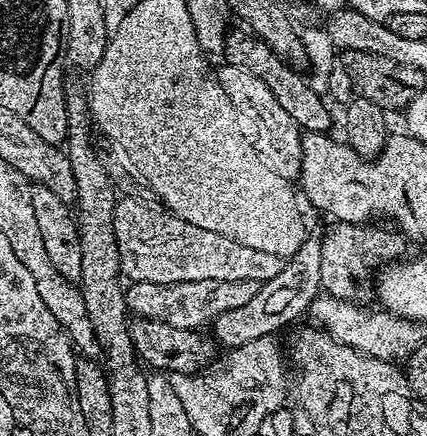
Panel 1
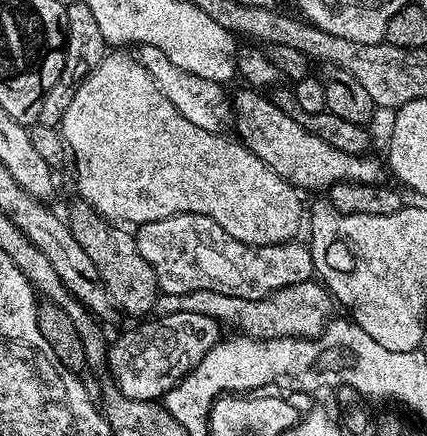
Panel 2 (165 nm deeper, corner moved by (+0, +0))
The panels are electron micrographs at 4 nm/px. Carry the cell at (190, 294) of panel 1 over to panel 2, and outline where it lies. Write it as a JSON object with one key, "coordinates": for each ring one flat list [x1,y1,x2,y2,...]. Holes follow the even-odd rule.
{"coordinates":[[311,279,303,280,295,288,280,291,280,295,273,297,273,300,257,305,229,299,225,296,215,296,208,292,200,292,188,297,160,294,156,298,155,311,166,315,177,314,179,311,196,311,198,314,209,315,210,318,219,321,221,325,229,324,232,327,230,329,237,333,255,340,268,340,283,336,311,338,322,335,333,319,332,306,334,307,334,299,331,293,324,284]]}

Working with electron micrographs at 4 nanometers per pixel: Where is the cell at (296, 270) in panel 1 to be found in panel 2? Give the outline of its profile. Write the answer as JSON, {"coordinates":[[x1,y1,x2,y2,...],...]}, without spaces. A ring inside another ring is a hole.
{"coordinates":[[196,311,160,314,137,324,140,325,126,331,109,345,106,361,116,387,136,401,163,399,174,385,201,365,222,337,220,322]]}

